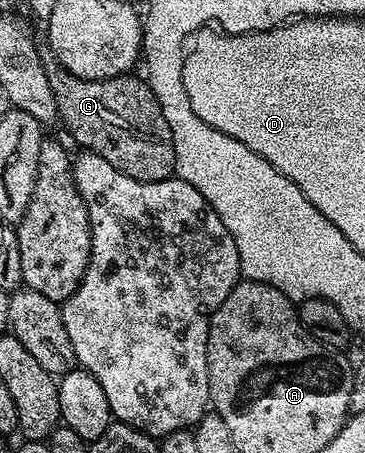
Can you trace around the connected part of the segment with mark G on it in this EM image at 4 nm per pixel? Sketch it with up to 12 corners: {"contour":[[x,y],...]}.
{"contour":[[41,57],[80,149],[137,178],[175,176],[146,79],[86,80]]}

